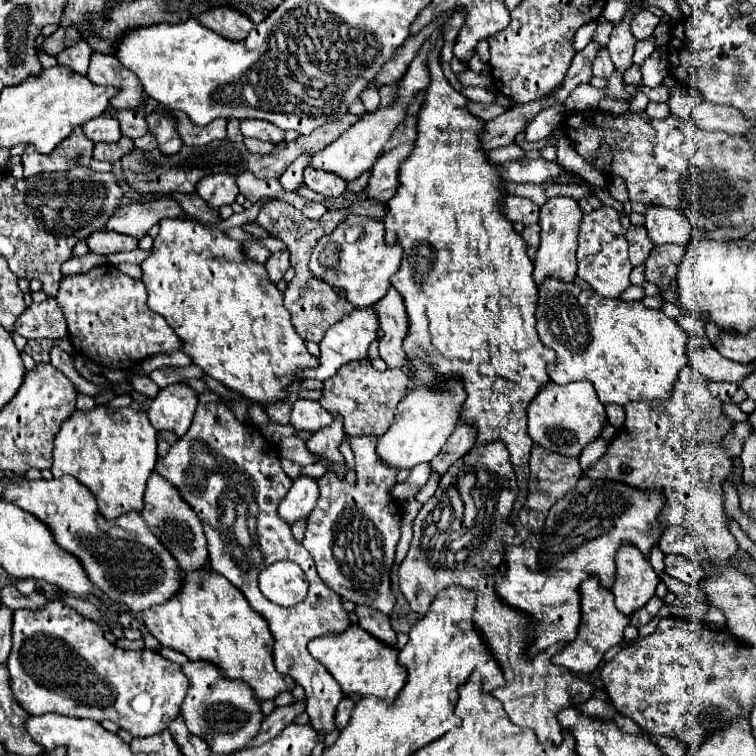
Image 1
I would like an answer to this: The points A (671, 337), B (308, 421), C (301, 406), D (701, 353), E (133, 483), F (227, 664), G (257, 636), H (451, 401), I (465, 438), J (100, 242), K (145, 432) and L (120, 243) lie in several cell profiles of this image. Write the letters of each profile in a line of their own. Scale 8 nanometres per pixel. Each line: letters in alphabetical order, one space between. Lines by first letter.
A
B C
D
E K
F G
H
I
J L

